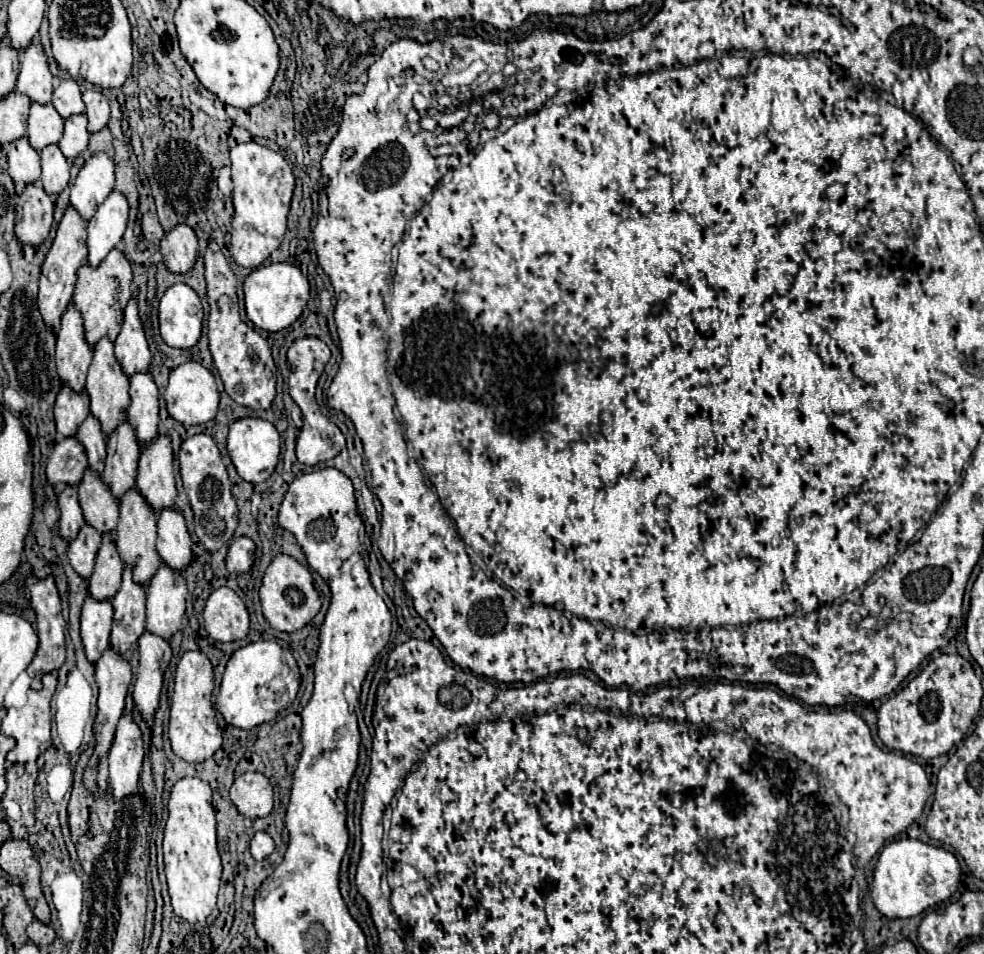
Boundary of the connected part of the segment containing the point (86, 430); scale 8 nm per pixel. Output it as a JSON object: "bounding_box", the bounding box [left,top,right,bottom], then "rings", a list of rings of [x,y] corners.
{"bounding_box":[76,415,106,475],"rings":[[[90,415],[78,429],[76,439],[82,443],[86,457],[88,457],[88,467],[92,473],[102,475],[104,471],[104,461],[106,461],[106,437],[100,429],[100,423]]]}

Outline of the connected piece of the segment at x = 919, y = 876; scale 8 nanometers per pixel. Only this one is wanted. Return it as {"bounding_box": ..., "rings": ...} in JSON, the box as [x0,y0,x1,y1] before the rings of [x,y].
{"bounding_box":[872,839,960,919],"rings":[[[898,839],[888,843],[878,857],[872,883],[872,901],[884,917],[908,919],[920,915],[936,903],[950,899],[958,889],[958,883],[960,865],[950,851],[916,839]]]}

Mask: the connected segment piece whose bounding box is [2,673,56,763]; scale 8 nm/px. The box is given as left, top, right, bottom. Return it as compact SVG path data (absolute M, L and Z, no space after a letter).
M48 673L42 677L42 689L40 691L28 691L28 703L20 709L14 709L10 707L6 717L2 719L2 733L12 737L16 741L16 747L6 755L6 759L10 763L30 763L30 761L36 761L40 753L44 753L50 745L52 745L52 739L50 739L50 699L52 699L52 693L56 689L56 675L54 673Z

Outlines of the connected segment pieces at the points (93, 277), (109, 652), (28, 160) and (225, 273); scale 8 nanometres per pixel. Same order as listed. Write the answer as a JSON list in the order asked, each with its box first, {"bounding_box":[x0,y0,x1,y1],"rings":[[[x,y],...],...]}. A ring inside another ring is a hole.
[{"bounding_box":[72,249,132,347],"rings":[[[118,249],[110,251],[108,257],[96,269],[90,267],[90,265],[80,267],[72,305],[84,319],[84,337],[86,337],[90,347],[94,347],[104,337],[108,337],[110,341],[116,341],[120,327],[122,327],[124,305],[128,305],[128,301],[132,297],[130,283],[132,283],[130,263],[126,261],[124,253],[118,251]]]},{"bounding_box":[84,649,132,797],"rings":[[[106,649],[104,655],[100,657],[100,661],[96,663],[96,685],[98,685],[98,715],[94,721],[94,737],[96,737],[96,747],[94,747],[94,755],[88,763],[88,769],[84,771],[84,785],[88,789],[88,793],[92,797],[98,797],[98,769],[100,769],[100,761],[106,757],[110,745],[112,745],[112,737],[116,733],[116,725],[118,719],[124,713],[124,699],[128,693],[128,685],[132,679],[132,671],[128,661],[124,661],[124,657],[120,657],[114,649]]]},{"bounding_box":[6,139,40,185],"rings":[[[18,139],[6,147],[8,175],[16,185],[32,185],[40,179],[40,155],[30,147],[28,139]]]},{"bounding_box":[204,241,276,409],"rings":[[[208,241],[204,251],[204,277],[206,277],[206,297],[210,303],[208,315],[208,341],[214,365],[224,383],[226,393],[240,405],[250,409],[268,409],[276,395],[276,367],[270,353],[270,345],[254,329],[250,329],[238,313],[236,297],[236,275],[230,269],[230,263],[224,251],[216,241]]]}]

